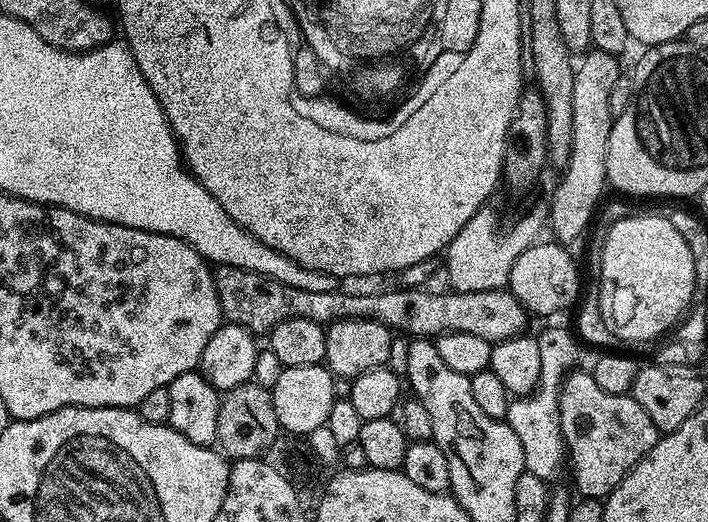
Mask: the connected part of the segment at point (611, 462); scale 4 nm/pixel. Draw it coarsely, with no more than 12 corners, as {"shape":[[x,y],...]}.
{"shape":[[591,371],[564,380],[566,460],[584,498],[606,498],[662,433]]}

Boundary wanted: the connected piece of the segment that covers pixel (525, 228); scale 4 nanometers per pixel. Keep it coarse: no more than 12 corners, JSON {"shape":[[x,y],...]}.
{"shape":[[490,206],[447,246],[453,291],[505,287],[537,243],[541,209],[502,229]]}

